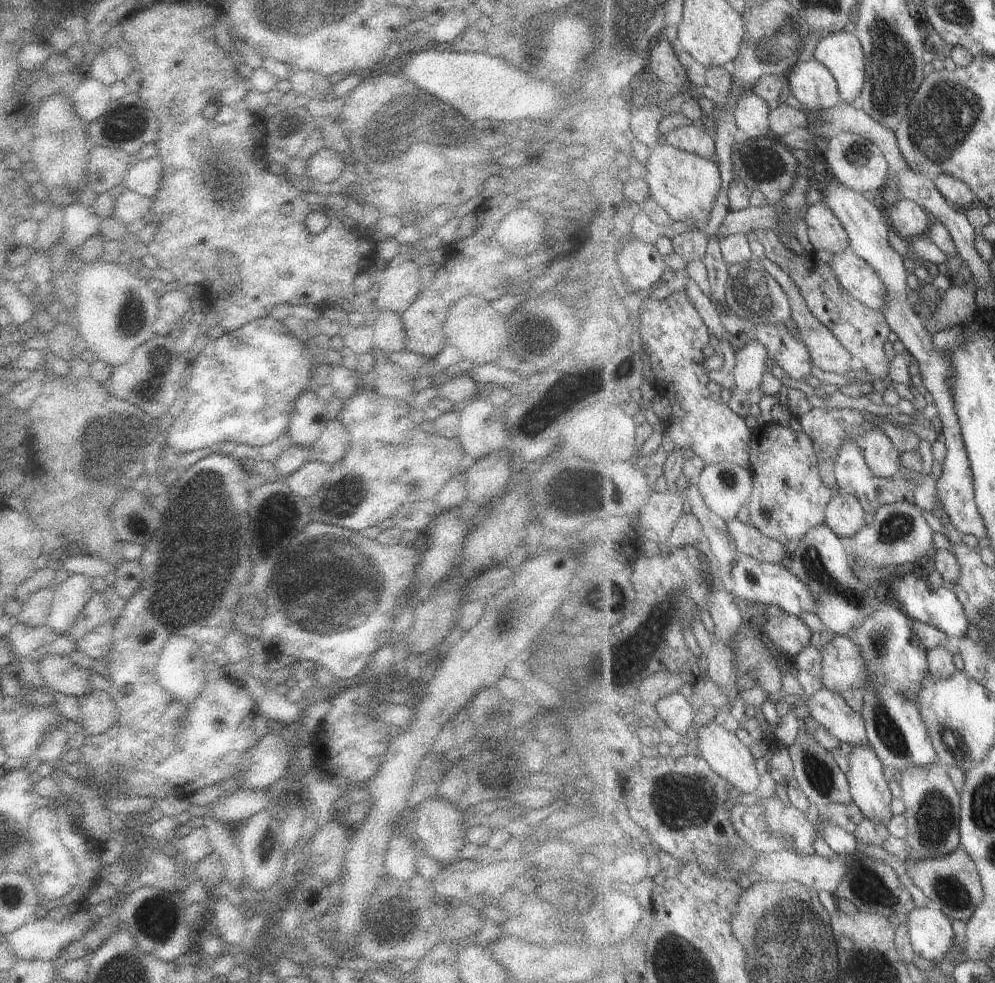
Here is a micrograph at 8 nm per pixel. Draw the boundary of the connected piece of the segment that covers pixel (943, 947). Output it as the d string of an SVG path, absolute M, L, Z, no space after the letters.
M916 907L905 920L917 954L926 960L941 963L957 944L952 920L940 908Z

